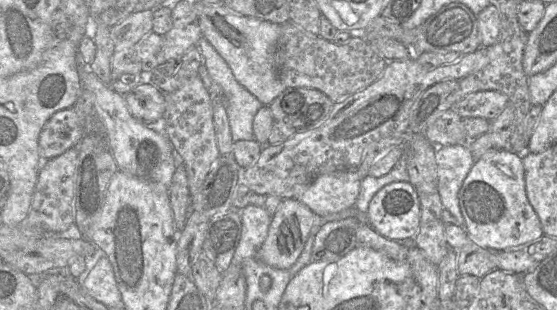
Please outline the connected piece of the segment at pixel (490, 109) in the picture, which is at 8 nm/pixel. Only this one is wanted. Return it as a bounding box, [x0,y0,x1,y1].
[451,90,508,120]

